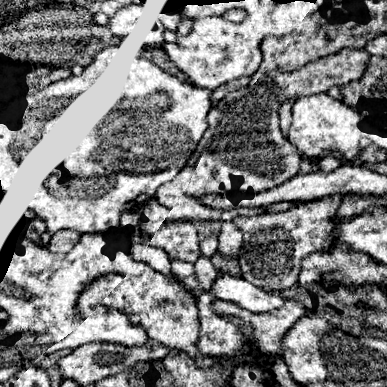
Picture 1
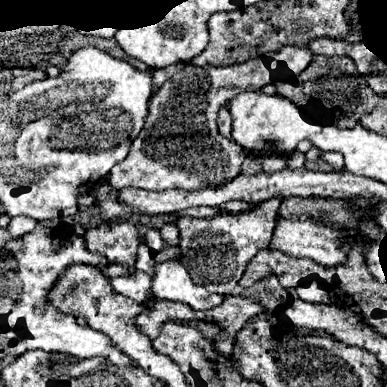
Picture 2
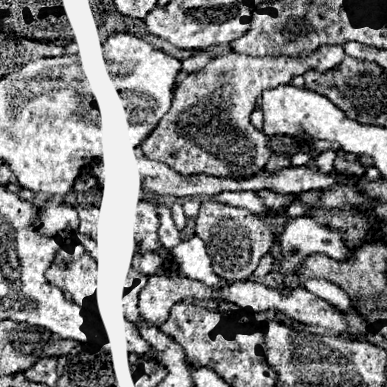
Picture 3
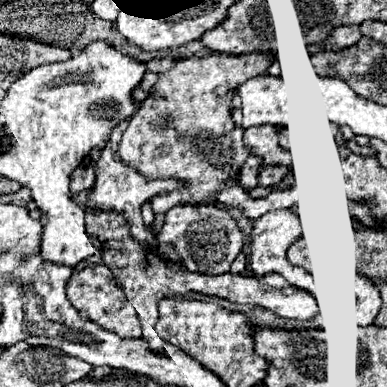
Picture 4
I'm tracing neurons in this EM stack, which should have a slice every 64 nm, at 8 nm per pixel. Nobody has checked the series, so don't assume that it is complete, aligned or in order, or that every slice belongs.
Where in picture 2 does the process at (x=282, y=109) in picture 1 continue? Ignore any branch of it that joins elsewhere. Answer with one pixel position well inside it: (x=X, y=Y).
(x=224, y=124)

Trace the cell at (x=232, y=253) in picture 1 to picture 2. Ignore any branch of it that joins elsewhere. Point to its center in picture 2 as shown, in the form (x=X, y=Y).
(x=168, y=233)

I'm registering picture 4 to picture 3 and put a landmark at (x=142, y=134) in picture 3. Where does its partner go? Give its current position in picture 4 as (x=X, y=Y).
(x=112, y=137)

